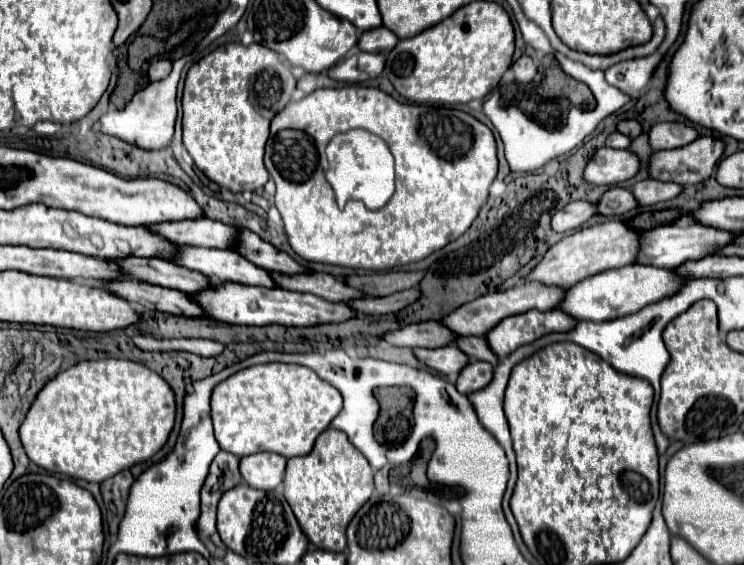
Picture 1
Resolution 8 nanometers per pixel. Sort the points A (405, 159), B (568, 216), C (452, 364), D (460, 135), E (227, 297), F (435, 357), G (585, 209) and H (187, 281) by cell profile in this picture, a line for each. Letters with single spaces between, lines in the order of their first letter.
A D
B G
C F
E
H

